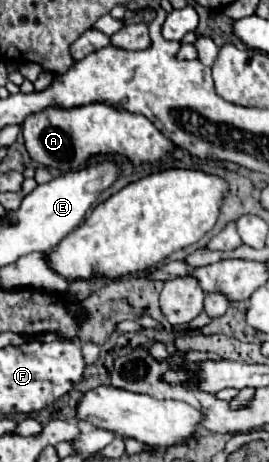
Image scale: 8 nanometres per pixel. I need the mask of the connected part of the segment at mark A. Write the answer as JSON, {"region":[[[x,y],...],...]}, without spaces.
{"region":[[[94,102],[76,108],[50,106],[42,112],[30,114],[22,122],[22,134],[26,150],[32,160],[56,168],[60,172],[78,170],[92,154],[124,154],[134,164],[154,162],[172,150],[172,142],[156,130],[156,126],[142,114],[118,110],[110,104]]]}

